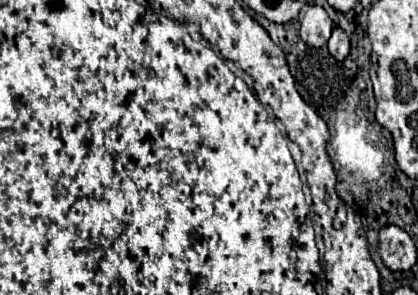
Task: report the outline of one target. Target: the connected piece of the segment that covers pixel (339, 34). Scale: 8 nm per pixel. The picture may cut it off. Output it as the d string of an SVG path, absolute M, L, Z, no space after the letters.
M340 27L332 29L332 37L328 41L328 49L330 49L330 55L334 59L338 59L338 61L344 61L348 57L348 53L350 53L350 39Z

